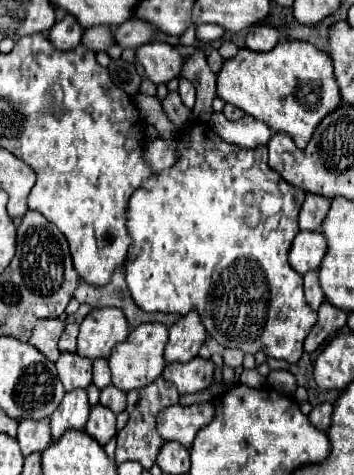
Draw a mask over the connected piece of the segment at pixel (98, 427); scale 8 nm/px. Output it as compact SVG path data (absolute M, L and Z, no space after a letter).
M92 406L90 418L84 428L100 446L106 446L106 442L116 434L116 414L108 410L106 406Z

